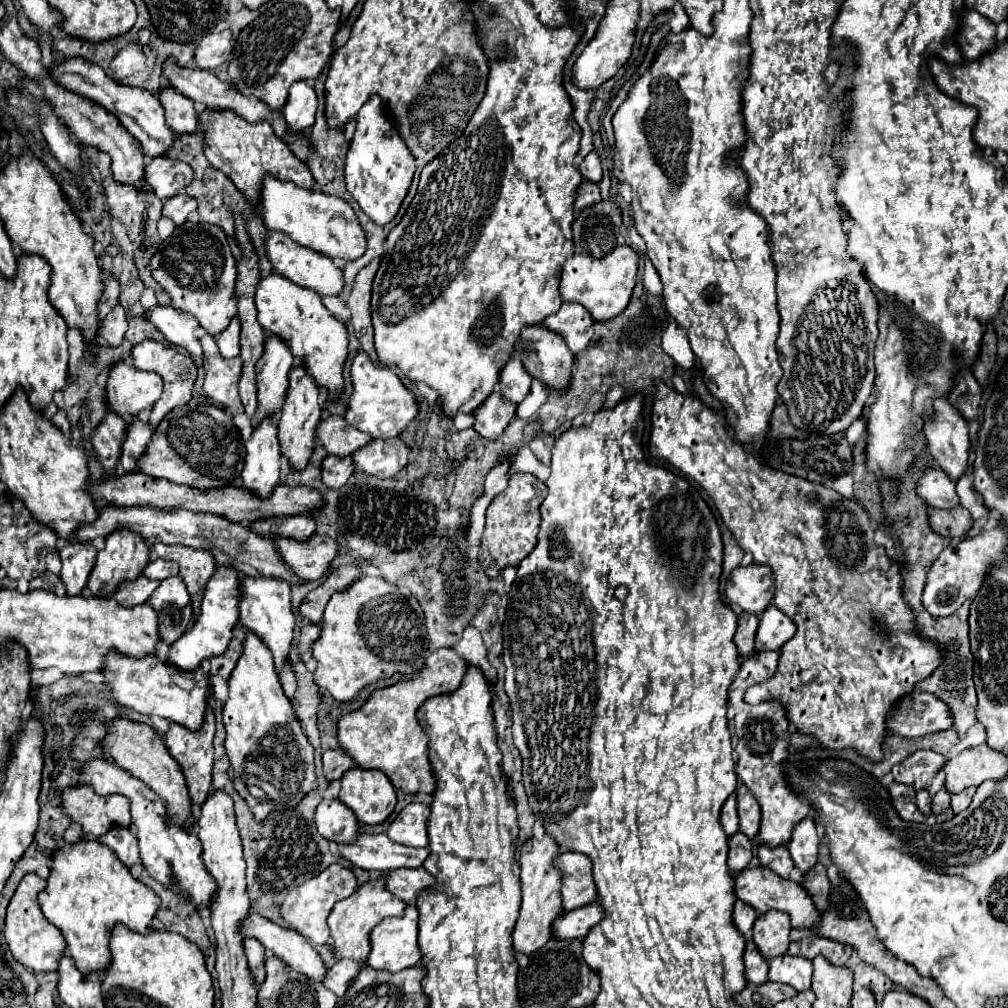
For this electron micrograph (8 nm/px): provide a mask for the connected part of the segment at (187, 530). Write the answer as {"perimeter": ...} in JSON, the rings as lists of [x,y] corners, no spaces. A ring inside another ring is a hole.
{"perimeter":[[[102,506],[98,508],[98,518],[94,522],[82,524],[74,538],[78,540],[88,540],[102,548],[102,540],[114,532],[116,528],[128,528],[146,538],[148,544],[154,544],[158,538],[164,544],[176,544],[176,546],[190,546],[198,550],[208,550],[212,552],[216,566],[222,568],[234,568],[242,574],[248,576],[274,576],[280,580],[286,580],[290,584],[300,584],[286,566],[282,566],[282,560],[278,558],[278,552],[274,550],[274,544],[268,538],[262,538],[254,534],[248,526],[244,524],[234,524],[222,516],[216,514],[200,514],[200,512],[190,512],[190,510],[160,510],[154,506]]]}

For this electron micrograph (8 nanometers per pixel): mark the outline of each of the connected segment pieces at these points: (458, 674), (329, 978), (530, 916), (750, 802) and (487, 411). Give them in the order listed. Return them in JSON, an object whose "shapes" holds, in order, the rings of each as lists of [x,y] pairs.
{"shapes":[[[[440,648],[430,654],[422,672],[416,678],[400,680],[392,686],[374,690],[368,700],[354,712],[342,714],[338,718],[336,740],[342,750],[354,760],[358,768],[374,768],[388,774],[390,782],[404,790],[406,794],[432,794],[436,780],[428,764],[426,754],[426,734],[418,726],[416,710],[418,706],[436,694],[452,692],[460,684],[466,672],[466,660],[462,660],[454,650]]],[[[336,962],[324,976],[322,986],[328,988],[330,992],[334,992],[336,996],[342,996],[350,982],[354,980],[354,974],[358,974],[358,966],[354,966],[354,962]]],[[[546,834],[542,840],[532,838],[520,850],[518,864],[520,866],[521,906],[518,922],[512,932],[514,952],[532,954],[542,948],[550,940],[550,922],[554,914],[562,912],[560,906],[560,870],[552,866],[552,860],[560,854],[558,844]]],[[[744,786],[738,788],[736,800],[738,800],[740,832],[744,832],[750,840],[754,840],[758,834],[758,828],[760,828],[760,806],[754,800],[754,796],[750,794],[750,790],[746,790]]],[[[494,392],[486,400],[486,406],[480,406],[478,414],[474,414],[476,418],[474,430],[486,440],[500,440],[502,432],[506,430],[514,416],[516,406],[512,406],[512,402],[506,402],[498,392]]]]}

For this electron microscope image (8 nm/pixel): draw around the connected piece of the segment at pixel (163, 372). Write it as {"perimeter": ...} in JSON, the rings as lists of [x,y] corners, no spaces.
{"perimeter":[[[146,340],[146,342],[140,342],[132,348],[132,362],[136,368],[140,370],[146,370],[146,372],[156,372],[162,376],[164,380],[164,392],[160,396],[160,400],[152,406],[152,412],[150,412],[150,426],[156,426],[172,408],[176,406],[184,406],[190,396],[192,396],[192,386],[194,386],[194,380],[196,380],[196,364],[192,362],[192,358],[176,352],[174,348],[168,348],[160,342],[154,342],[154,340]]]}

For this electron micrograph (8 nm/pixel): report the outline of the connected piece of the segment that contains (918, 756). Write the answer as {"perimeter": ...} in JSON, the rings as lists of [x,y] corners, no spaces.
{"perimeter":[[[918,750],[892,768],[894,782],[910,784],[916,790],[928,788],[932,778],[944,766],[944,756],[930,750]]]}

